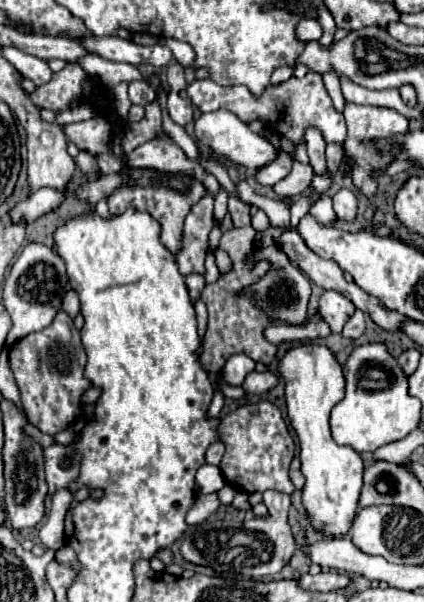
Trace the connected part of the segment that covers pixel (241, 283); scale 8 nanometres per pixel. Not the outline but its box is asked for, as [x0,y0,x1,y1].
[200,260,278,374]

